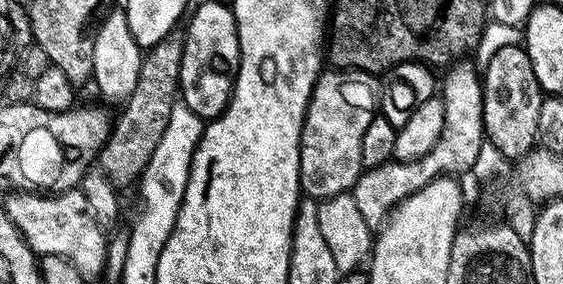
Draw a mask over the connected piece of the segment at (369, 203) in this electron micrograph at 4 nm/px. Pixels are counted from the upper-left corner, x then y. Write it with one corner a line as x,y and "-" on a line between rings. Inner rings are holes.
470,63
458,64
446,77
440,89
446,109
446,125
438,145
424,159
412,163
393,161
380,167
369,168
359,177
352,190
353,197
372,227
383,224
391,211
402,201
424,189
443,175
473,172
475,161
486,141
484,129
484,88
479,70

